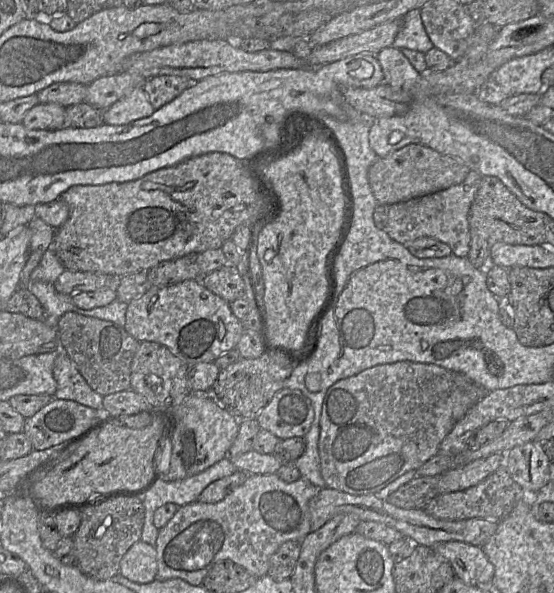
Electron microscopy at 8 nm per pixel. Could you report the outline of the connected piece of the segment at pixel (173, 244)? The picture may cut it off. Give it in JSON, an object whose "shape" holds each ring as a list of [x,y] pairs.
{"shape":[[[209,152],[186,159],[176,165],[150,172],[143,177],[127,182],[111,182],[103,185],[75,185],[68,188],[60,196],[69,207],[69,217],[63,225],[55,231],[52,249],[65,269],[72,271],[97,272],[121,277],[126,274],[148,272],[163,261],[173,260],[190,253],[202,253],[208,249],[221,248],[225,241],[232,238],[239,226],[248,226],[252,230],[261,221],[280,213],[279,198],[269,189],[261,179],[254,162],[247,159],[242,161],[230,154]]]}

